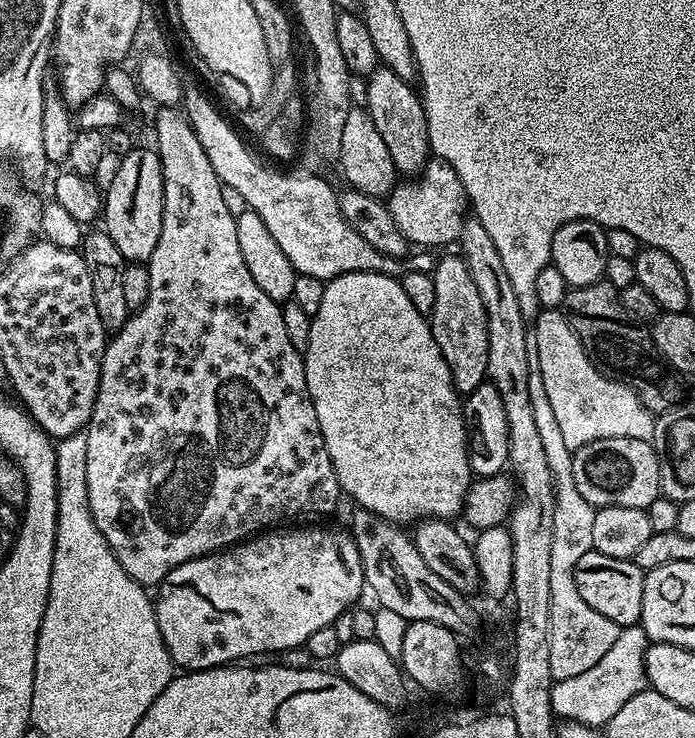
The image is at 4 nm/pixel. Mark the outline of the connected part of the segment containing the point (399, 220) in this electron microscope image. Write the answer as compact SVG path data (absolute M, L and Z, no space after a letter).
M432 156L415 178L405 180L408 181L405 184L404 181L397 183L386 197L397 230L403 234L409 245L419 246L424 250L436 250L439 244L455 245L462 234L470 205L458 174L454 174L454 166L450 166L450 162L442 158Z

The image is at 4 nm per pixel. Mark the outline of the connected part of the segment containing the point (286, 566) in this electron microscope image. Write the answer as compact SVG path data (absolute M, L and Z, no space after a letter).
M284 526L279 530L264 530L241 543L233 544L231 548L211 552L208 556L199 556L190 562L182 562L182 566L174 566L174 570L170 570L170 574L166 574L166 578L160 581L158 585L160 593L155 593L154 596L158 630L162 632L162 642L166 642L166 650L177 669L197 672L203 668L228 666L233 662L243 661L240 660L243 656L256 656L259 652L283 654L290 648L307 645L310 634L314 634L314 630L322 630L326 626L332 626L340 615L347 613L357 603L355 600L359 598L360 591L365 591L366 585L362 570L362 558L358 554L358 546L354 542L351 531L339 532L336 528L292 527L296 526Z

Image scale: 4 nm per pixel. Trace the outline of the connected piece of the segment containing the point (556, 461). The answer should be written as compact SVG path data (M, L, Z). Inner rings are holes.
M532 328L526 334L526 358L529 359L530 406L533 407L534 423L545 447L546 462L555 487L553 541L550 542L550 634L547 645L551 676L553 681L558 681L590 670L614 646L622 626L591 609L578 592L575 570L579 559L592 551L596 509L578 493L575 485L572 451L566 446L542 381L536 334Z

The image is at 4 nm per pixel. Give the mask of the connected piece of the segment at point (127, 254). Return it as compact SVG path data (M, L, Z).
M133 147L132 152L122 156L118 172L114 180L110 181L102 196L102 224L103 231L114 238L114 246L128 262L147 262L154 246L158 246L158 234L162 234L162 206L164 205L164 179L160 156L151 148Z

